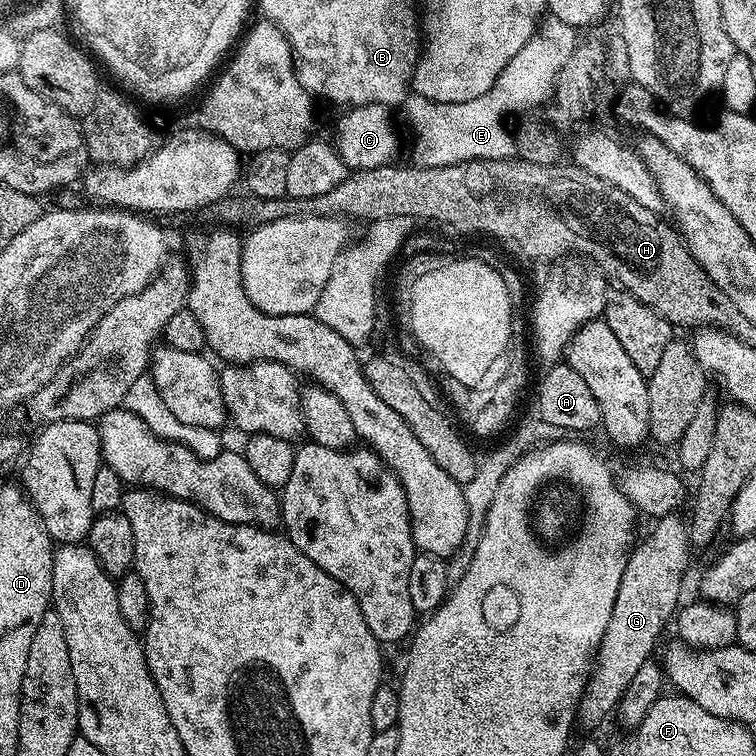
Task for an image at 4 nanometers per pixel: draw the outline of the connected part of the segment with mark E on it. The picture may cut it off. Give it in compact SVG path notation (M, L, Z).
M549 15L536 25L536 33L528 39L526 46L522 46L522 50L514 54L514 58L508 63L510 70L502 73L496 79L493 88L480 100L439 104L415 94L409 95L402 105L402 111L408 115L408 120L412 123L412 156L416 159L413 161L421 168L433 168L461 164L467 160L506 160L515 157L518 144L514 139L513 129L512 132L508 129L508 116L514 115L515 112L528 112L539 104L547 105L555 97L558 74L566 58L574 54L577 43L577 29L566 26L566 22Z

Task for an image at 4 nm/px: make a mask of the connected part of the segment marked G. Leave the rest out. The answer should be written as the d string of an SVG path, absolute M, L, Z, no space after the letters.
M676 516L659 517L653 523L656 525L652 533L628 552L622 586L618 588L618 598L614 600L610 623L606 626L606 634L602 634L600 651L596 653L588 684L576 708L576 724L579 727L596 728L607 718L608 712L617 711L634 674L638 674L639 668L653 659L652 651L664 627L667 624L669 627L678 611L680 587L688 572L688 555L693 555L694 549L689 525L685 521L683 524Z

